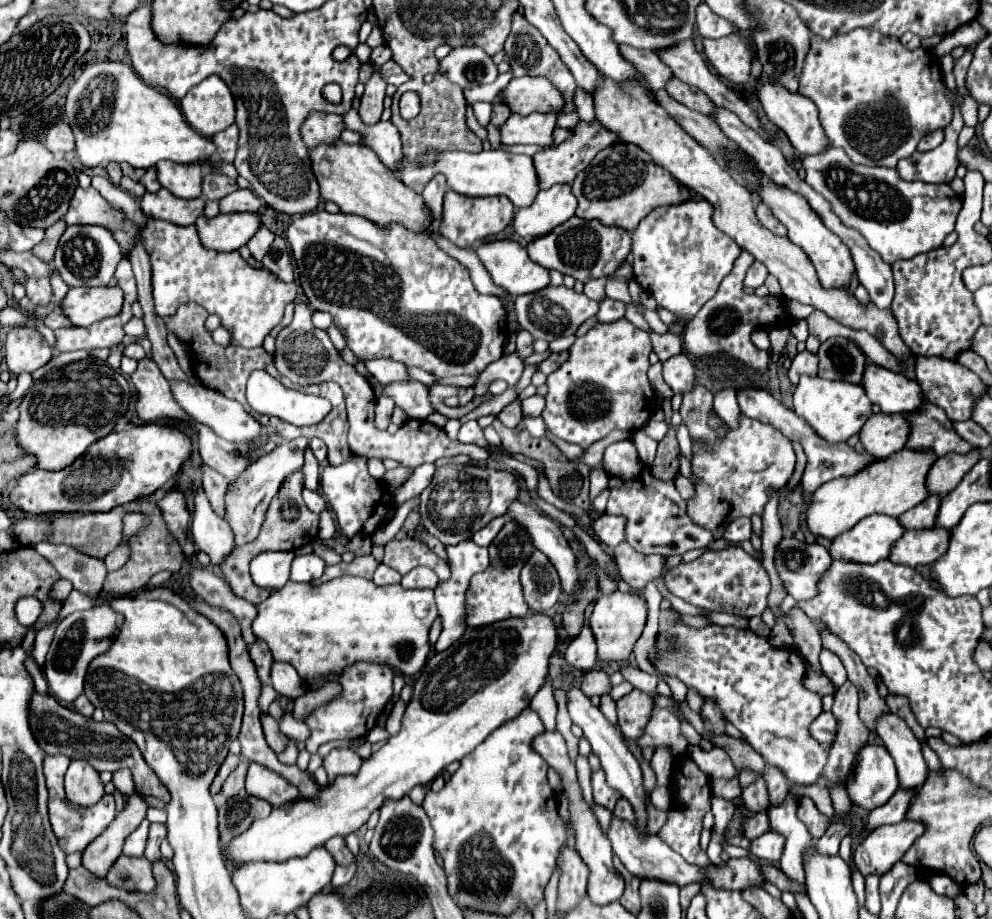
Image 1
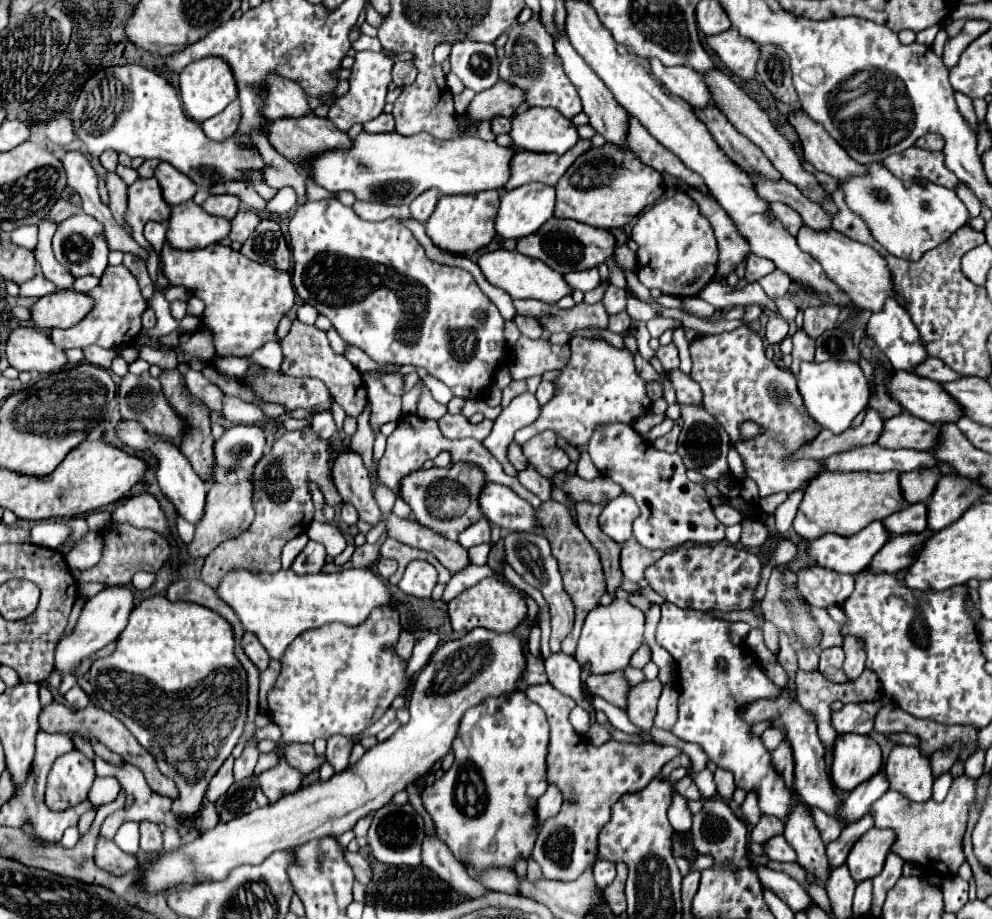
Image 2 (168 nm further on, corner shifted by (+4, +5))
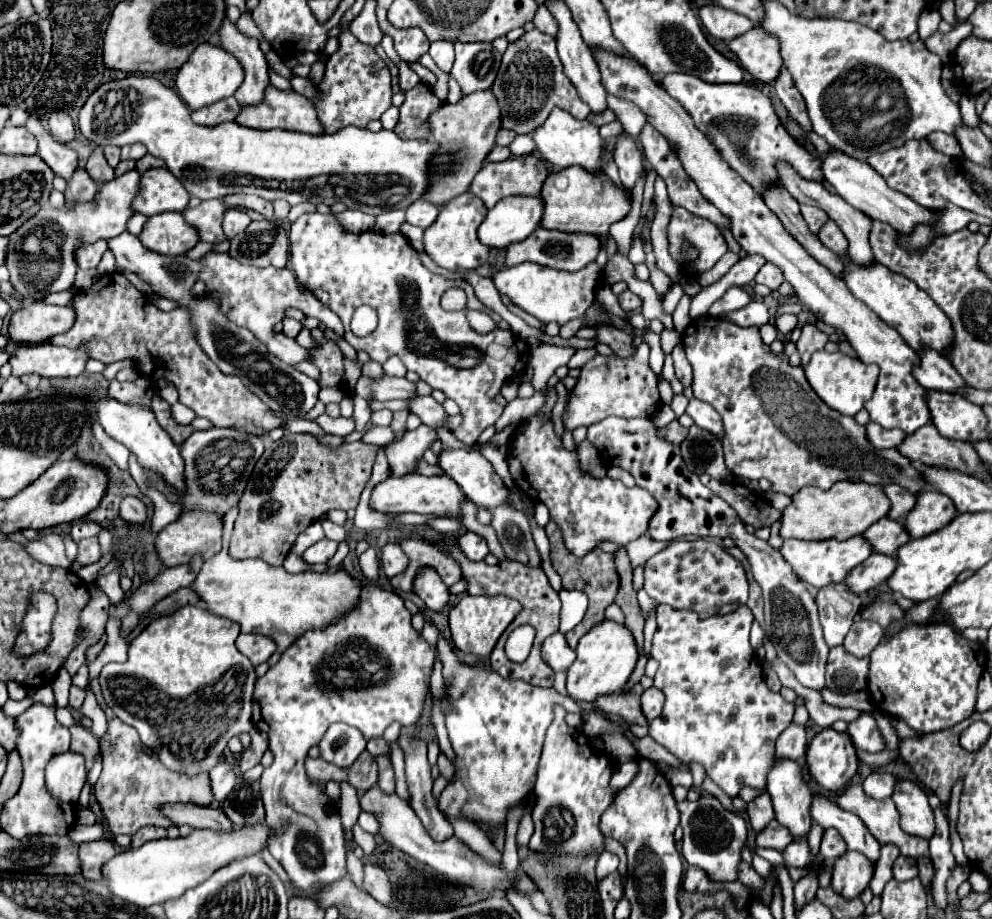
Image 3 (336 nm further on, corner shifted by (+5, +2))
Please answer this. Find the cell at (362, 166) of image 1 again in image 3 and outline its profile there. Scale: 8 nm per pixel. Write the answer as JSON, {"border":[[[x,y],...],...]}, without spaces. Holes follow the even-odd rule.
{"border":[[[274,86],[272,90],[268,90],[268,98],[264,98],[260,106],[242,108],[238,124],[254,130],[280,128],[280,130],[294,130],[304,134],[324,132],[324,128],[320,128],[316,108],[312,108],[312,102],[296,94],[294,90],[284,92]]]}

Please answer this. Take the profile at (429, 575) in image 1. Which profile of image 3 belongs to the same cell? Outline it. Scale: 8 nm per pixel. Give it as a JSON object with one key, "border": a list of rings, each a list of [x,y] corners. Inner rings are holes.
{"border":[[[422,566],[418,570],[412,588],[424,600],[424,604],[430,610],[436,610],[438,612],[438,610],[442,610],[448,604],[448,596],[450,596],[448,588],[444,586],[444,582],[436,574],[436,570],[432,570],[428,566]]]}

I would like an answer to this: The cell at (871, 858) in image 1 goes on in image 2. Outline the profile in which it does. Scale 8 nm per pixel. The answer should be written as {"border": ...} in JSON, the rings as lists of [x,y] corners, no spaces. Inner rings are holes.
{"border":[[[871,829],[865,835],[861,835],[855,845],[849,851],[849,857],[845,865],[849,867],[849,873],[855,883],[861,883],[865,879],[873,879],[881,873],[883,861],[889,853],[891,843],[895,843],[895,833],[885,829]]]}

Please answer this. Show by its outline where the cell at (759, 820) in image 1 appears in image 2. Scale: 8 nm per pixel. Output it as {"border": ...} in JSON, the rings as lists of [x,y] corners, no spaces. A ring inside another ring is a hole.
{"border":[[[763,815],[759,819],[759,823],[751,829],[751,841],[755,843],[765,843],[765,839],[773,837],[773,835],[781,835],[783,833],[783,821],[773,817],[773,815]]]}

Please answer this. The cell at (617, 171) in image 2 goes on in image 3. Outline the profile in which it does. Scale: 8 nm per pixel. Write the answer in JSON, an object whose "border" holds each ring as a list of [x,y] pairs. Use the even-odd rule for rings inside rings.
{"border":[[[570,166],[554,172],[544,182],[542,198],[546,202],[544,228],[562,232],[586,232],[606,236],[614,222],[626,218],[632,210],[632,192],[626,186],[616,186],[604,172],[588,172],[582,166]]]}

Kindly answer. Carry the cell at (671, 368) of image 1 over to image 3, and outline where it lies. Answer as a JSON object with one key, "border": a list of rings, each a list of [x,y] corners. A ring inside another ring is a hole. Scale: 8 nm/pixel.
{"border":[[[692,398],[688,402],[688,408],[686,408],[686,414],[694,420],[696,426],[700,428],[706,428],[706,430],[712,430],[714,434],[722,436],[722,422],[720,422],[720,416],[718,412],[708,404],[708,402],[702,402],[698,398]]]}

